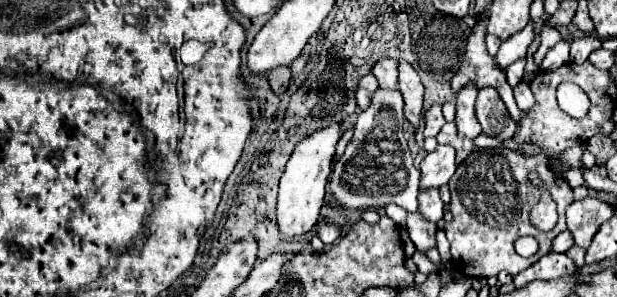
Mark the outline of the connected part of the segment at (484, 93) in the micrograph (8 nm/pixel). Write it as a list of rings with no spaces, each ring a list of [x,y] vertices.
[[[482,87],[476,97],[476,119],[482,125],[482,133],[500,141],[512,139],[516,133],[516,121],[512,121],[508,109],[500,101],[500,95],[492,87]]]

